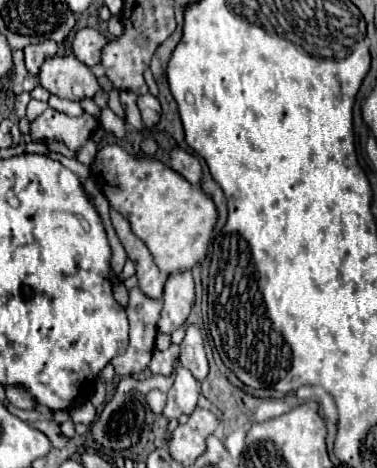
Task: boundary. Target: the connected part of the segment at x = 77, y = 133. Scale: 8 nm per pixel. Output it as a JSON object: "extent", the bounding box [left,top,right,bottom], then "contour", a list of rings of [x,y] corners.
{"extent":[29,108,99,152],"contour":[[[47,108],[31,122],[29,134],[37,142],[57,140],[63,142],[69,150],[77,152],[99,126],[99,120],[87,112],[83,112],[81,116],[67,116],[63,112]]]}

